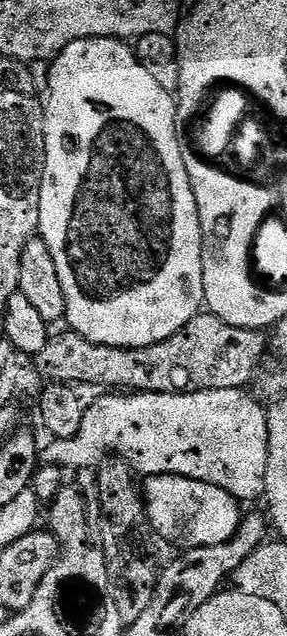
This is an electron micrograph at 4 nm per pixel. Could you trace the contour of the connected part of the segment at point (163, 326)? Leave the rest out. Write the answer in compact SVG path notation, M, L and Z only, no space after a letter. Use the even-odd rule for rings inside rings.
M81 39L69 43L58 58L49 64L50 92L44 98L42 112L46 164L42 170L40 185L38 235L48 245L52 261L56 261L56 273L60 277L60 285L66 298L65 322L69 330L100 345L147 347L172 337L172 333L184 329L184 325L188 325L188 321L192 321L203 310L206 294L202 272L202 230L198 212L188 205L188 201L194 198L194 190L188 177L186 162L180 153L178 122L174 116L175 96L165 91L160 81L156 81L156 77L152 77L152 73L144 69L137 54L126 47L129 46L121 39Z

